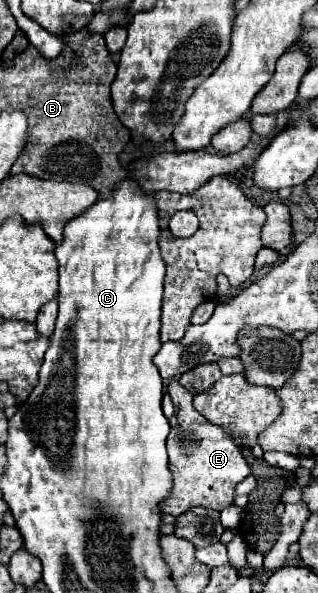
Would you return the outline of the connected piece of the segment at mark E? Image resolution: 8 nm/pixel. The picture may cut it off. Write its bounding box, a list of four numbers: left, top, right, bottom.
[159,379,251,517]

